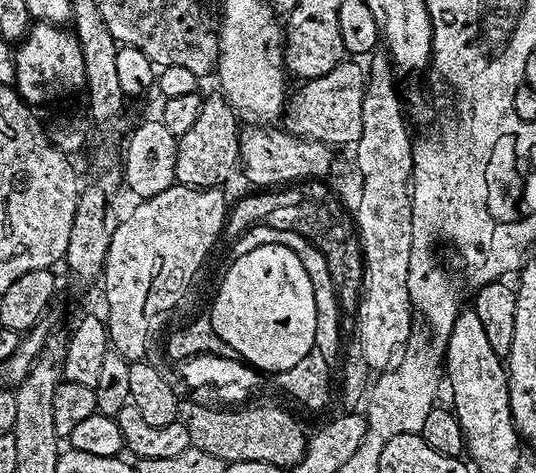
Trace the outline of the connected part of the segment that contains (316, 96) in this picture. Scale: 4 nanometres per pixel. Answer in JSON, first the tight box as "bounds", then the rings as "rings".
{"bounds":[285,60,368,147],"rings":[[[344,60],[332,71],[328,71],[328,75],[311,77],[299,84],[302,86],[295,93],[293,90],[288,101],[288,112],[285,114],[285,132],[331,147],[353,147],[358,144],[360,131],[364,127],[364,95],[368,73],[354,61],[357,60]]]}

